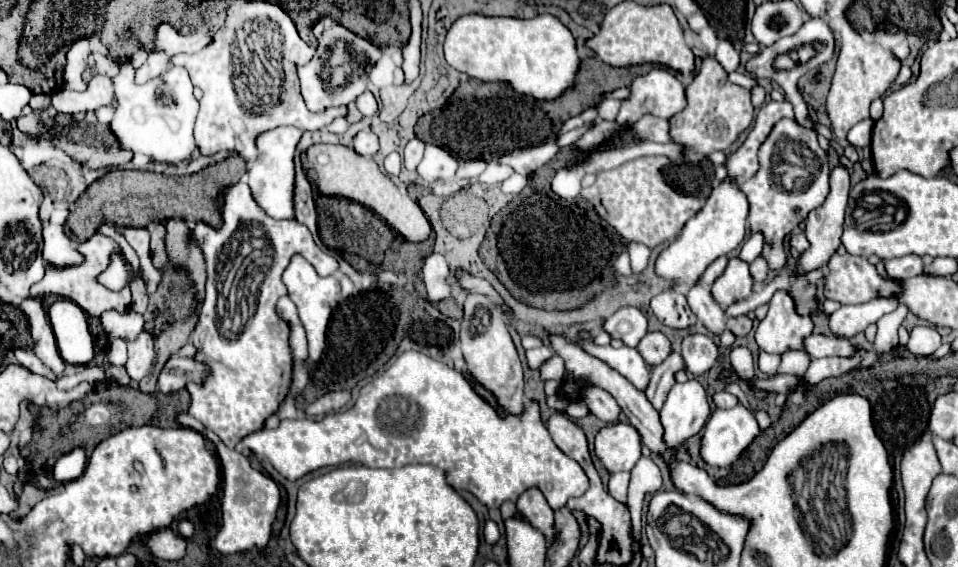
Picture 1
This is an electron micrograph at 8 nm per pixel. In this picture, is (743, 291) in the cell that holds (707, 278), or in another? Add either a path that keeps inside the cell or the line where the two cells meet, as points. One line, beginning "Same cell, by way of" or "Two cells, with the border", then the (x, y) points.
Two cells, with the border (710, 288), (712, 287), (712, 284), (724, 273), (724, 270), (726, 269), (729, 260)

